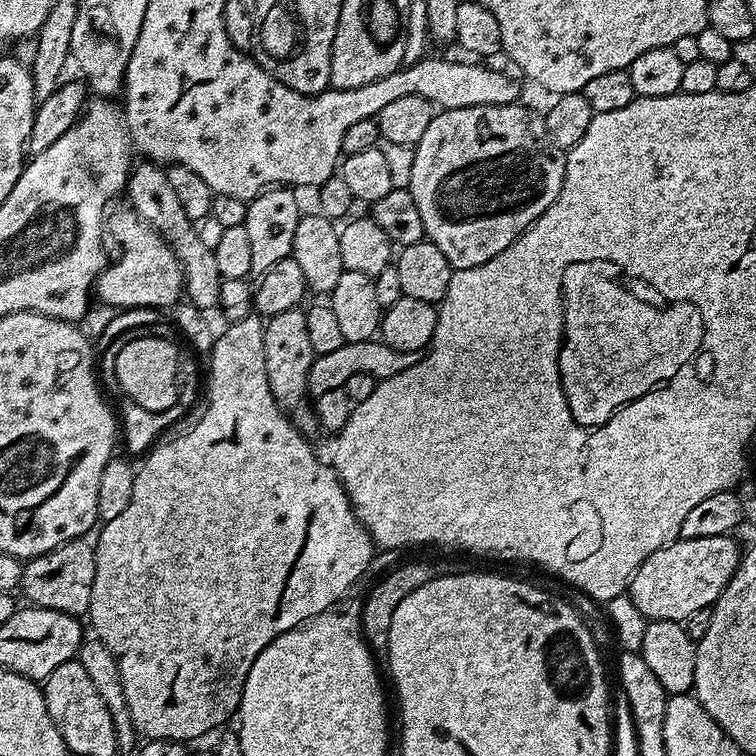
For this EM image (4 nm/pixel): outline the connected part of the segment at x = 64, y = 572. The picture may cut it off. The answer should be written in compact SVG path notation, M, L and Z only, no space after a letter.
M87 539L71 540L41 556L34 556L24 565L20 588L29 605L65 612L80 618L90 606L90 594L94 590L96 549Z

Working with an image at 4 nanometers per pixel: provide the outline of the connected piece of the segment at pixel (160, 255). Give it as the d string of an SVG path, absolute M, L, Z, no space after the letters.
M131 218L116 232L120 243L120 257L113 259L100 273L94 289L98 300L109 304L112 310L125 308L167 309L167 304L182 296L184 271L180 269L178 258L172 247L153 228L139 218Z

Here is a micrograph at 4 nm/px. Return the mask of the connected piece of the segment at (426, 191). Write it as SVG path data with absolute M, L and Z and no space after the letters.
M520 102L515 104L483 104L469 108L449 108L437 111L436 117L430 122L430 127L426 129L426 134L422 134L422 138L414 146L414 151L411 153L411 155L413 154L412 169L408 172L406 187L412 193L415 204L418 205L418 214L422 214L425 237L431 240L434 246L438 246L438 250L442 250L442 254L446 254L453 269L482 266L486 262L490 262L490 258L502 254L502 250L506 250L506 246L516 244L523 237L524 231L531 228L533 222L560 196L564 181L565 153L554 146L554 142L544 125L543 115L539 111L537 113L531 112L530 109L523 108L522 105L523 103Z

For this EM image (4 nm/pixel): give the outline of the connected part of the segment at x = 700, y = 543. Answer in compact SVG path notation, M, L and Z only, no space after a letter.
M731 535L693 540L681 538L672 544L667 544L662 550L654 550L654 554L650 554L646 562L642 562L642 566L638 566L638 570L632 575L626 595L634 602L634 606L638 606L638 610L642 610L644 619L647 621L679 620L683 622L690 614L694 614L694 610L711 608L740 565L742 548L739 548L732 539Z

